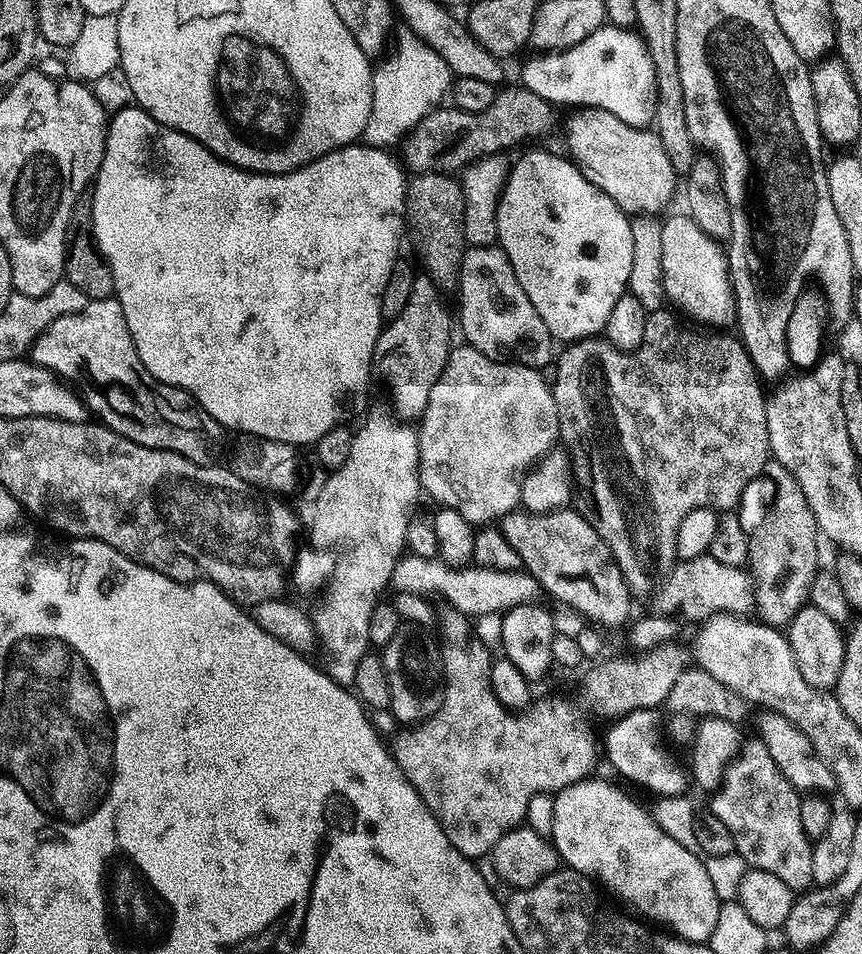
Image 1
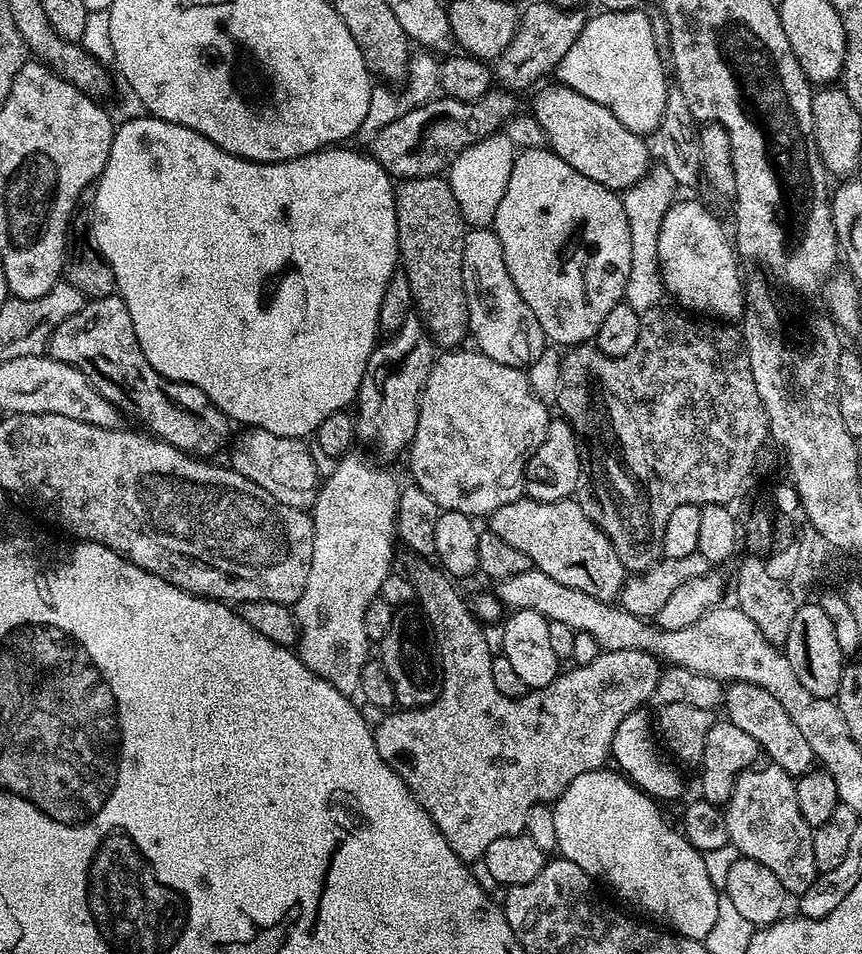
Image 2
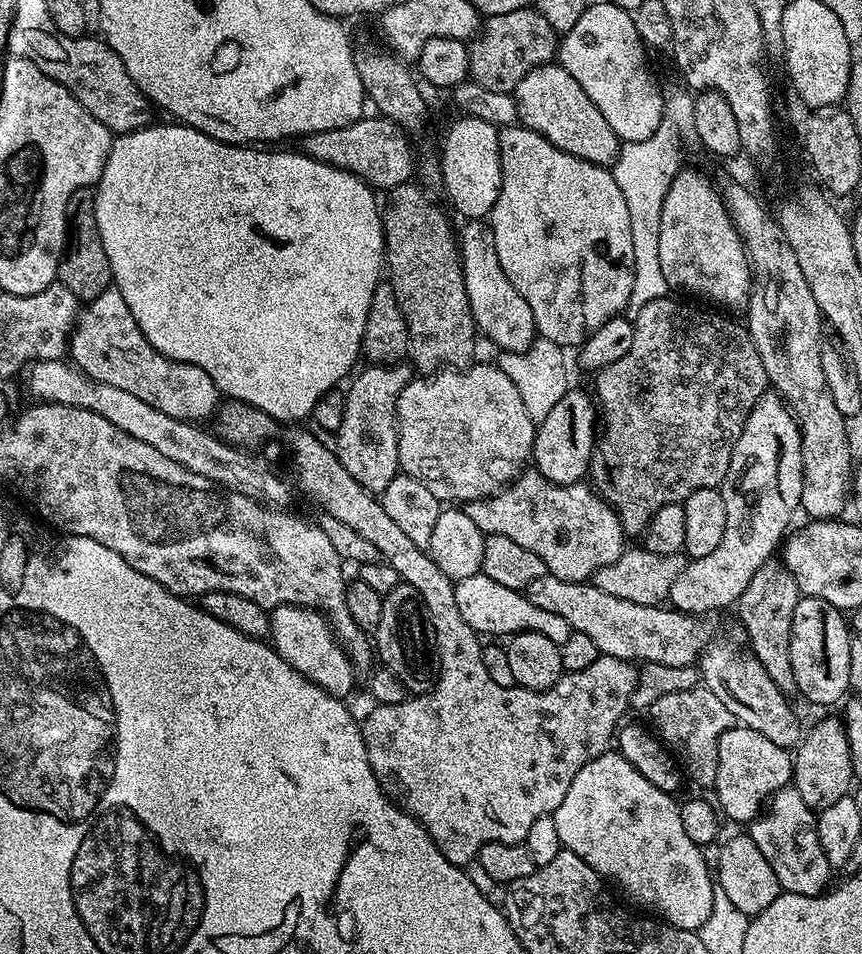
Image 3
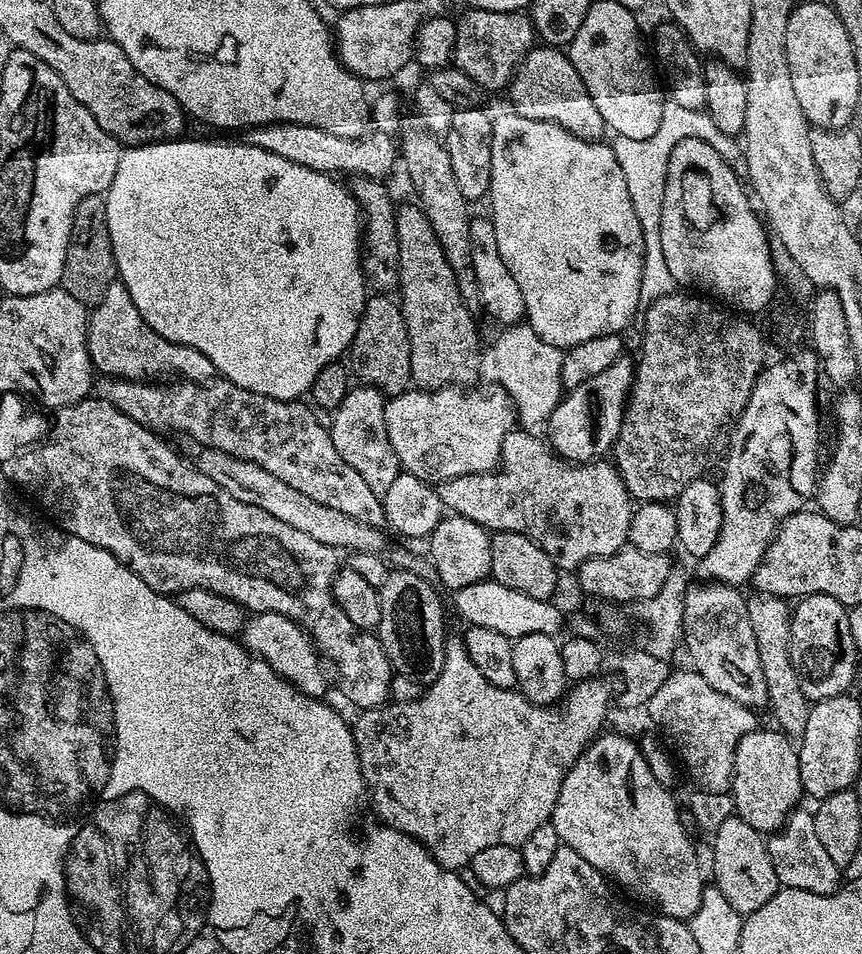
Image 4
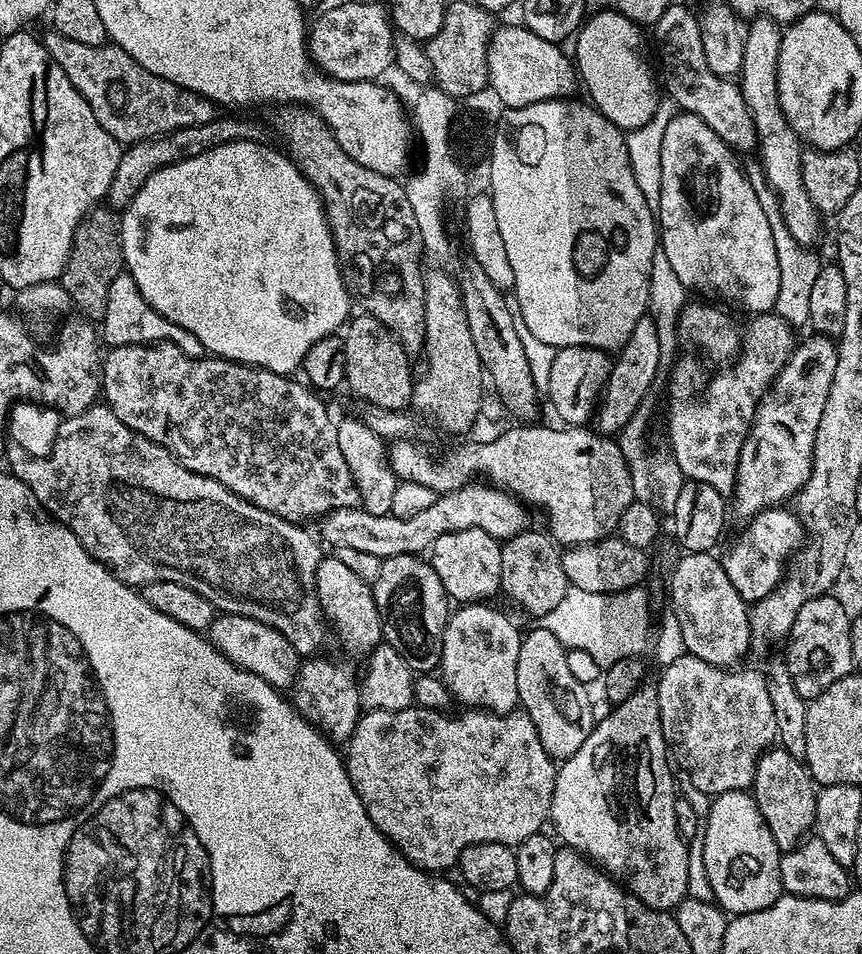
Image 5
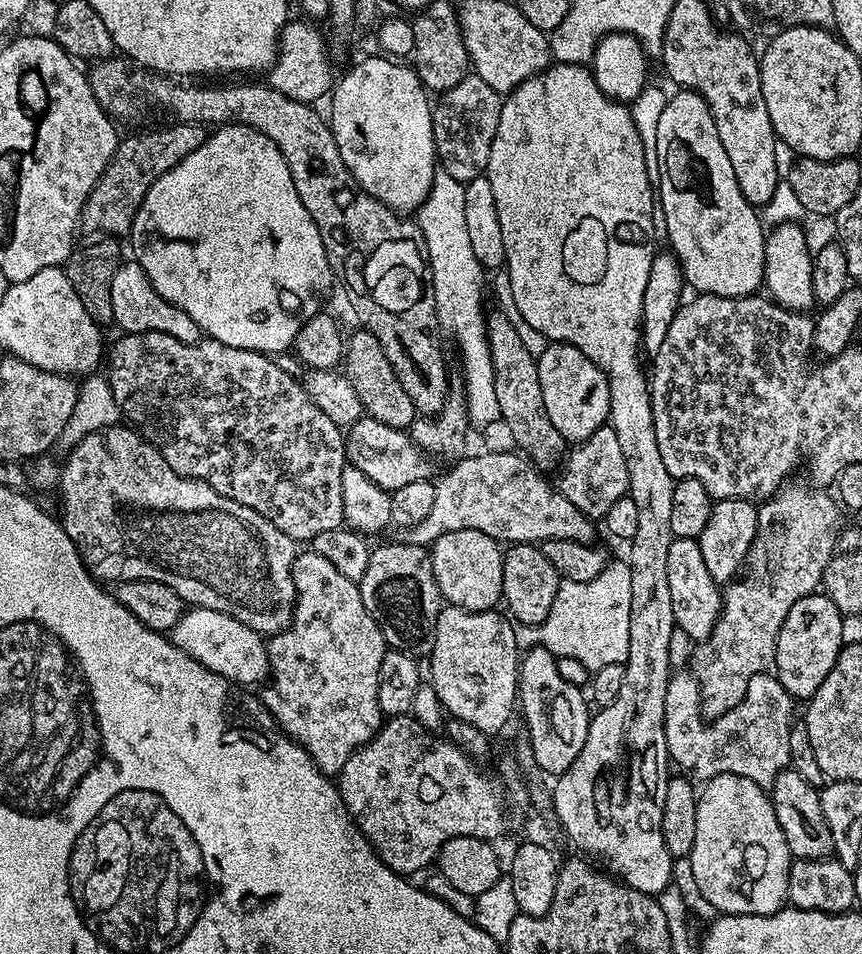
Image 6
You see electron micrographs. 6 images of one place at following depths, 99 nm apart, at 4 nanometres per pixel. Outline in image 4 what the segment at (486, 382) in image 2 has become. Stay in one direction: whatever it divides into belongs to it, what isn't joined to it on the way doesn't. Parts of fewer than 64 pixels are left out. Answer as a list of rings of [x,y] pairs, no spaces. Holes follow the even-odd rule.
[[[460,386],[407,390],[391,397],[384,405],[384,425],[401,469],[414,474],[414,478],[427,480],[433,486],[462,474],[493,471],[500,462],[502,438],[506,438],[506,434],[513,431],[518,423],[508,393],[499,386],[485,388],[485,392],[472,392],[476,390],[465,390]]]

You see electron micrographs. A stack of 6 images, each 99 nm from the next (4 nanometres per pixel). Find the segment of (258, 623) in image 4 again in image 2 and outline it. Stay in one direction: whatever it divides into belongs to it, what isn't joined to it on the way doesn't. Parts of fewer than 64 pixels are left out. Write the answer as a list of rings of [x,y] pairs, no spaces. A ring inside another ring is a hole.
[[[356,455],[339,457],[335,461],[336,469],[328,477],[325,475],[319,485],[319,492],[310,509],[314,538],[308,585],[294,605],[300,661],[314,674],[318,674],[318,678],[330,682],[334,690],[349,698],[359,693],[362,666],[370,658],[366,606],[370,606],[370,602],[379,597],[382,582],[394,570],[392,543],[395,545],[398,540],[396,511],[402,487],[394,473],[371,464],[364,456]]]

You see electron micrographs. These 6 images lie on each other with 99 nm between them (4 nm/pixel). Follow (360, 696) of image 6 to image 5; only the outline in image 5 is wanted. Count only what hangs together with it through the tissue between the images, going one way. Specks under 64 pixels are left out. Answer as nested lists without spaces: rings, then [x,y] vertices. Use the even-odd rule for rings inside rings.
[[[334,554],[325,555],[318,562],[316,597],[335,639],[336,636],[340,639],[340,644],[346,651],[367,654],[381,643],[382,622],[378,614],[378,606],[374,602],[372,586],[362,582],[362,578],[358,578],[358,574],[353,574]],[[308,658],[301,663],[300,672],[296,676],[295,682],[290,689],[290,699],[292,705],[300,711],[301,716],[320,729],[329,740],[333,742],[346,742],[351,738],[352,731],[356,729],[356,723],[360,721],[362,715],[362,705],[360,702],[360,686],[358,683],[358,672],[348,664],[343,664],[340,660],[320,660],[324,658]]]

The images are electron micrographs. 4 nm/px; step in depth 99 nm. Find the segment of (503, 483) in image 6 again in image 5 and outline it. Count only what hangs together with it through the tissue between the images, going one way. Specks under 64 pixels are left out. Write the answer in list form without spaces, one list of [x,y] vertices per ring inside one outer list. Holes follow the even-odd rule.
[[[469,482],[453,492],[439,493],[434,506],[414,514],[414,518],[398,518],[391,514],[379,516],[359,506],[338,506],[319,521],[318,536],[325,545],[332,544],[333,549],[350,546],[350,550],[363,550],[381,558],[398,554],[414,556],[427,553],[442,534],[454,530],[477,528],[486,530],[486,534],[498,541],[509,540],[529,527],[527,511],[529,509],[513,493],[487,482]]]

